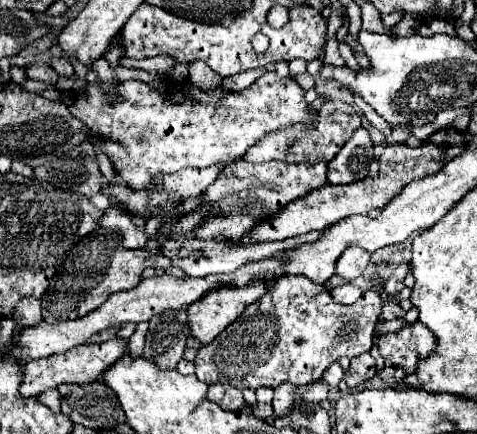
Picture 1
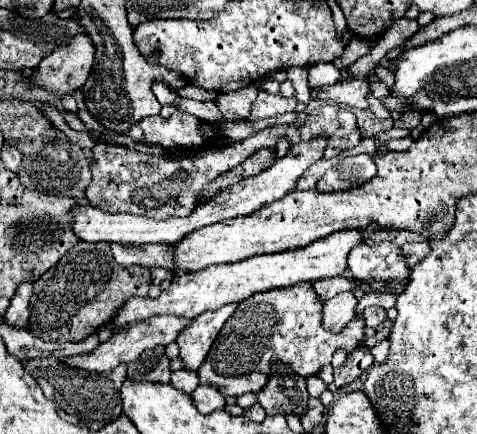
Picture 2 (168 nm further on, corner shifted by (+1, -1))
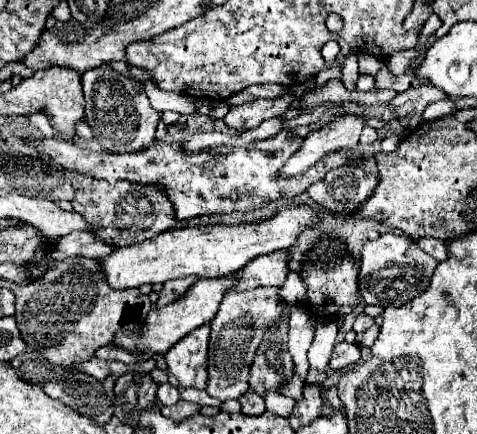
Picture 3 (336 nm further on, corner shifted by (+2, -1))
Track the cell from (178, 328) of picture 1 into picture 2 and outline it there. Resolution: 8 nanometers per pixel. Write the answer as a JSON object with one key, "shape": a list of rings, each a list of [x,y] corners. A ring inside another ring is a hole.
{"shape":[[[157,346],[149,352],[143,352],[135,362],[127,366],[127,378],[137,382],[169,382],[169,358],[165,356],[165,348]]]}

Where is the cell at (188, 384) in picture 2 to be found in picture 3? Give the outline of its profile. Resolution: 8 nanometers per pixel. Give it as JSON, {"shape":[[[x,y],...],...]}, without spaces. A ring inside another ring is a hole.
{"shape":[[[162,384],[160,388],[158,388],[158,400],[164,404],[164,406],[172,406],[172,404],[176,404],[178,400],[180,400],[180,392],[178,392],[178,388],[176,386],[172,386],[172,384]]]}

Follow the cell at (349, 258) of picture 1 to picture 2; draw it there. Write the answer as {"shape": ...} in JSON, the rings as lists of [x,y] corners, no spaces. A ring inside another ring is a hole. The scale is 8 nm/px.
{"shape":[[[395,242],[359,244],[349,252],[351,274],[367,282],[371,292],[395,292],[401,294],[409,282],[411,268],[403,250]]]}

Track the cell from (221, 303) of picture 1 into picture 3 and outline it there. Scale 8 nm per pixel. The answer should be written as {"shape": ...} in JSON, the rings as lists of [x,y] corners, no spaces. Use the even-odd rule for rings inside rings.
{"shape":[[[204,324],[184,336],[166,352],[168,372],[174,374],[180,386],[192,386],[198,390],[206,388],[206,352],[208,352],[210,324]]]}

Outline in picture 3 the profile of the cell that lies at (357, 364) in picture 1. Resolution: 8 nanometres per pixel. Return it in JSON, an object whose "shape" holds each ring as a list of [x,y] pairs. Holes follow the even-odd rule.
{"shape":[[[338,342],[334,346],[334,352],[332,352],[332,360],[330,360],[330,370],[332,372],[338,372],[346,366],[352,366],[356,362],[362,360],[362,354],[360,354],[360,348],[358,344],[348,344],[348,342]]]}

